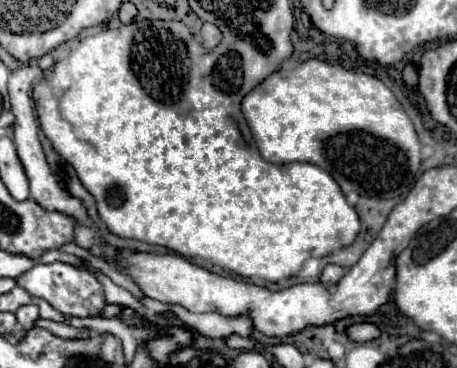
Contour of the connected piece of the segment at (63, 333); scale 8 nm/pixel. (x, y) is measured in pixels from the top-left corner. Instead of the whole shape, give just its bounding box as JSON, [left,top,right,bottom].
[37,319,91,339]

